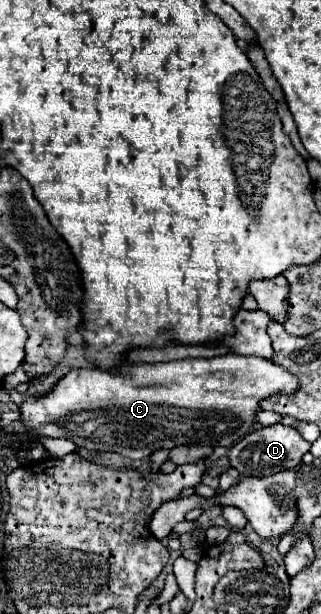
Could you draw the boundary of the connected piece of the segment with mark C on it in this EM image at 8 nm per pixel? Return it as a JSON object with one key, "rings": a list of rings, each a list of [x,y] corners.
{"rings":[[[225,355],[213,359],[183,359],[169,363],[135,363],[123,365],[119,371],[101,369],[73,369],[69,371],[49,395],[41,399],[27,399],[21,405],[21,423],[31,439],[63,437],[81,449],[115,451],[129,459],[145,459],[157,449],[173,449],[177,445],[211,445],[233,447],[247,433],[253,431],[259,403],[279,393],[293,395],[299,389],[297,377],[263,357]]]}

